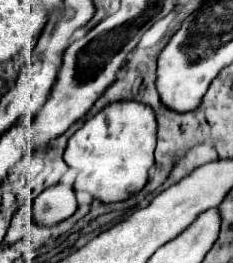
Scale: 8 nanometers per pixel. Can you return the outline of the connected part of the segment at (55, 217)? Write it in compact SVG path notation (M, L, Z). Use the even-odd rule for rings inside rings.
M56 183L48 187L44 193L40 193L34 201L34 219L38 225L50 227L56 225L70 215L74 215L78 203L76 203L76 191L72 185Z

